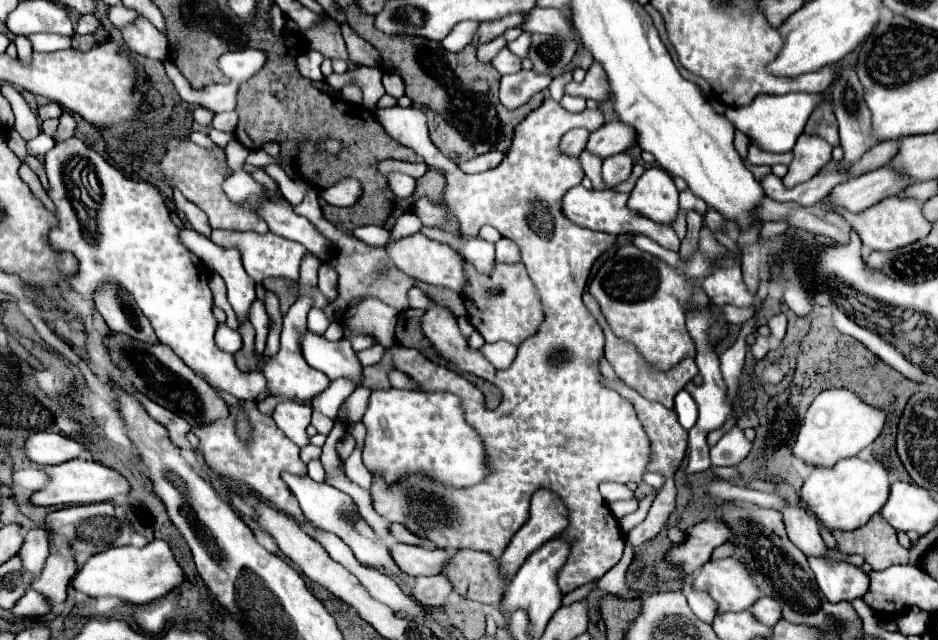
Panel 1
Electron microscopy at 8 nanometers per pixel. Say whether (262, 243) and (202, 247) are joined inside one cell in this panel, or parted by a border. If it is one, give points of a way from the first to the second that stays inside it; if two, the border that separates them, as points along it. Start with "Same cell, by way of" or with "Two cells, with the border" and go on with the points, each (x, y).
Two cells, with the border (210, 237), (212, 239), (212, 242), (215, 242), (220, 246), (237, 248), (240, 251), (244, 268), (246, 269), (246, 272), (255, 280), (255, 283)

